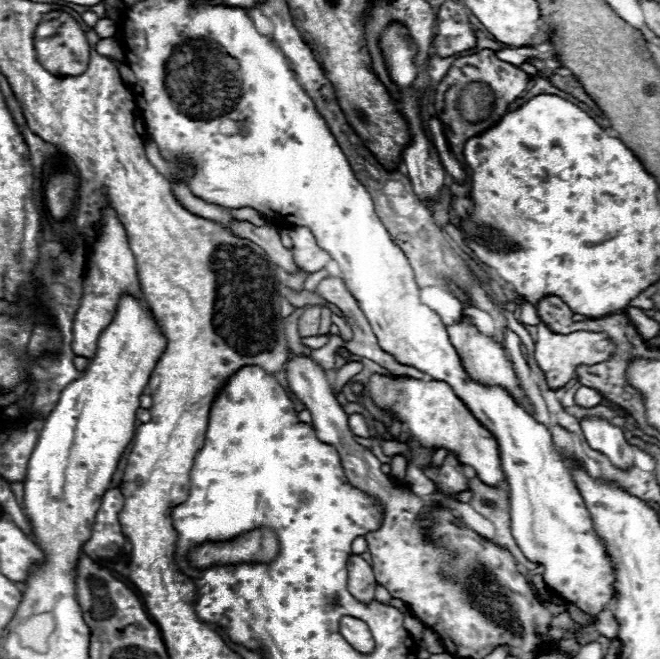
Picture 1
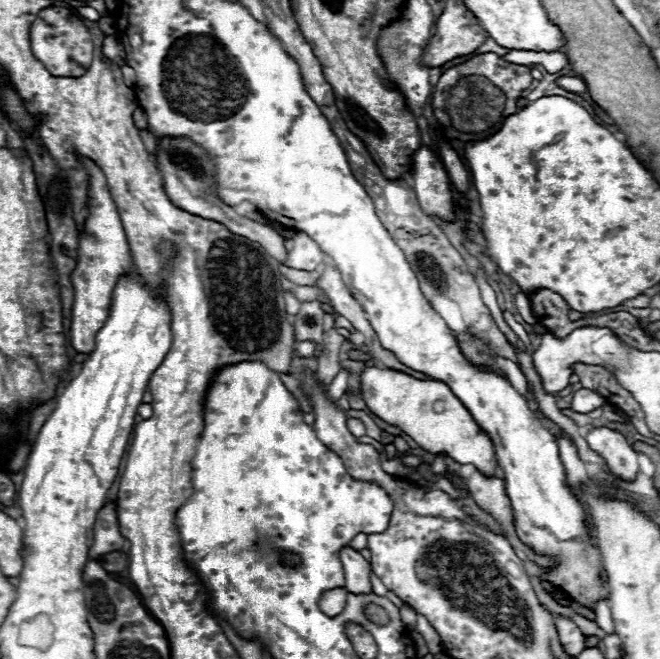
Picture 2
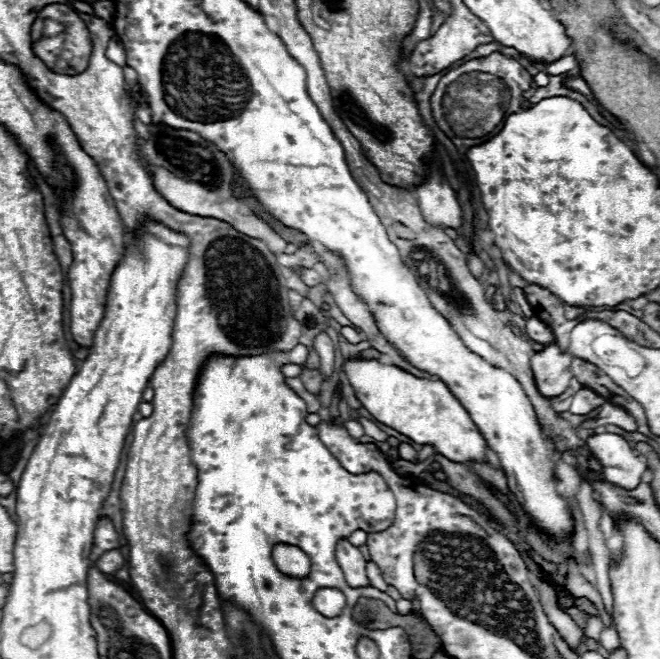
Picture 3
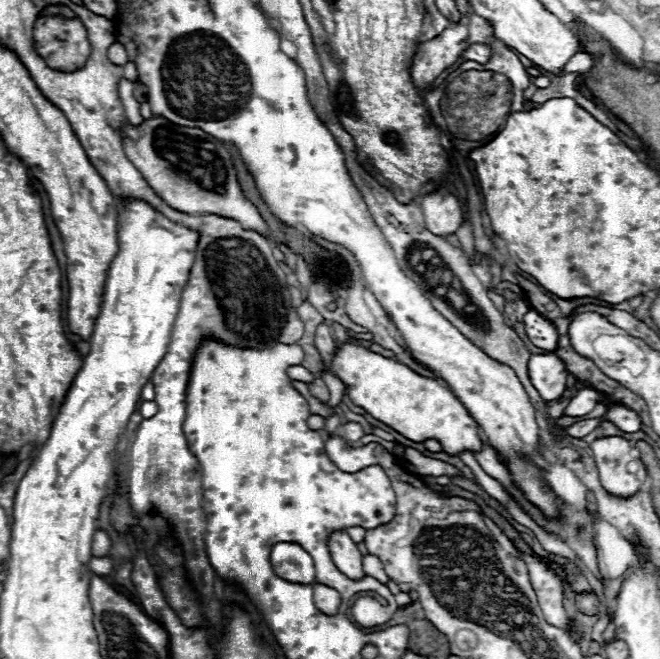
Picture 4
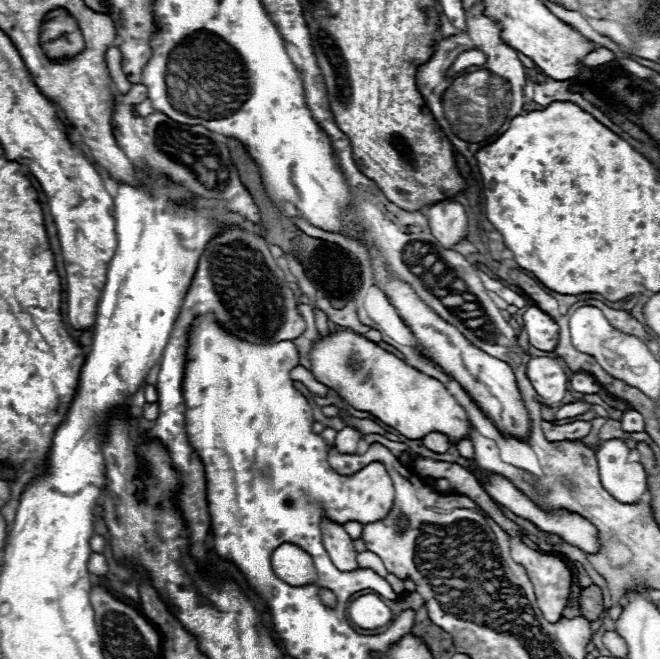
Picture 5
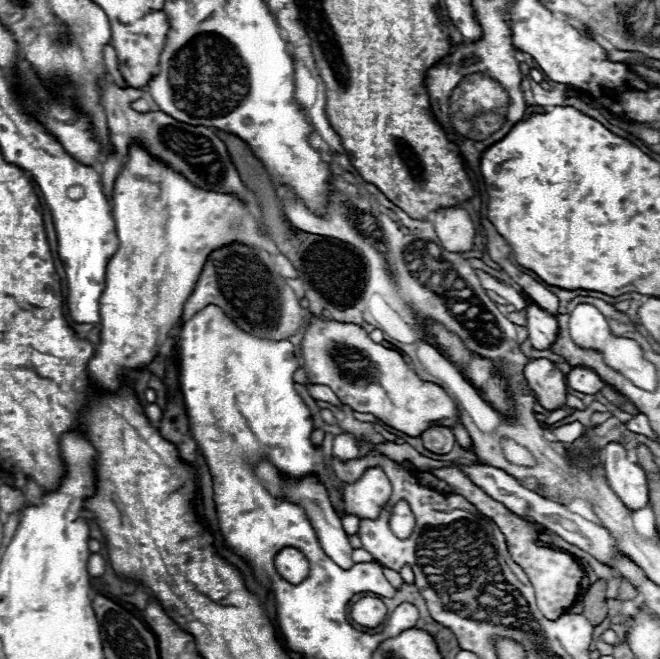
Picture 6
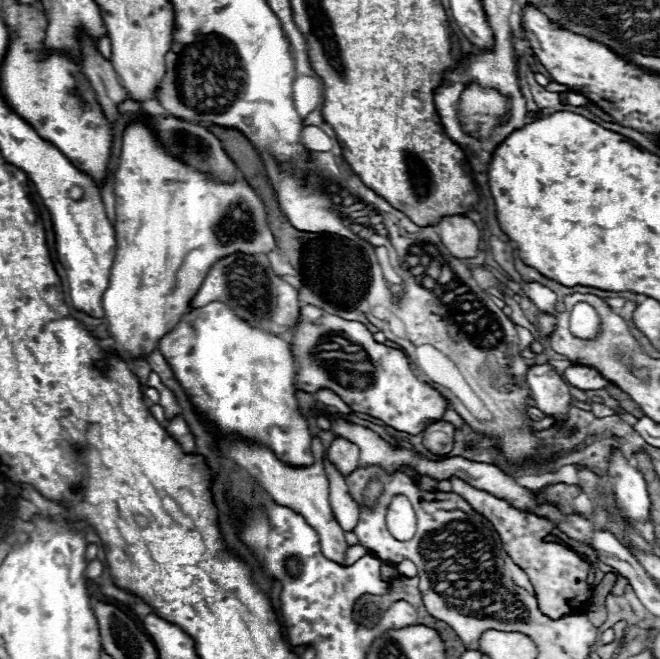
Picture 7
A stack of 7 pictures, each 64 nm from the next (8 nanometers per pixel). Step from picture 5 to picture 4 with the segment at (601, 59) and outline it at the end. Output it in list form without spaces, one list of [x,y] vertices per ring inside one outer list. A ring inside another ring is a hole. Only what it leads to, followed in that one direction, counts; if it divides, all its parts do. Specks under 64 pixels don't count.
[[[578,52],[578,54],[574,54],[568,62],[566,62],[566,66],[562,68],[562,72],[564,74],[570,74],[570,72],[578,72],[578,74],[584,74],[590,66],[592,66],[592,56],[590,54],[584,54],[584,52]]]

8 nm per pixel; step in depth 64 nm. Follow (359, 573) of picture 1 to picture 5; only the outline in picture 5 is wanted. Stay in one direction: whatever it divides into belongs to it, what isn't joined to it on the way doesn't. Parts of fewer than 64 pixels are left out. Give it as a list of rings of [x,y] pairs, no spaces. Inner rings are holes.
[[[322,522],[322,542],[338,570],[352,572],[352,570],[360,568],[356,562],[358,552],[354,550],[354,542],[340,524]]]

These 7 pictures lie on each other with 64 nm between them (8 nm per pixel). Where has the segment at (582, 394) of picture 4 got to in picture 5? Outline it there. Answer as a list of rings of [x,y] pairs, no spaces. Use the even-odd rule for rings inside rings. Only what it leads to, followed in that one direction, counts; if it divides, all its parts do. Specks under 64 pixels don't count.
[[[576,400],[576,402],[570,402],[570,404],[564,404],[558,412],[556,412],[556,420],[560,418],[574,418],[578,414],[584,414],[590,410],[590,404],[584,402],[584,400]]]

